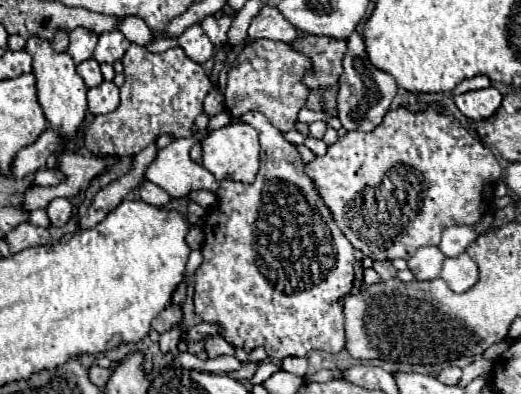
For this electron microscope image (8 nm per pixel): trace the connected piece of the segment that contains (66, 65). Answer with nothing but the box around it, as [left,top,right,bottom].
[26,37,88,145]

